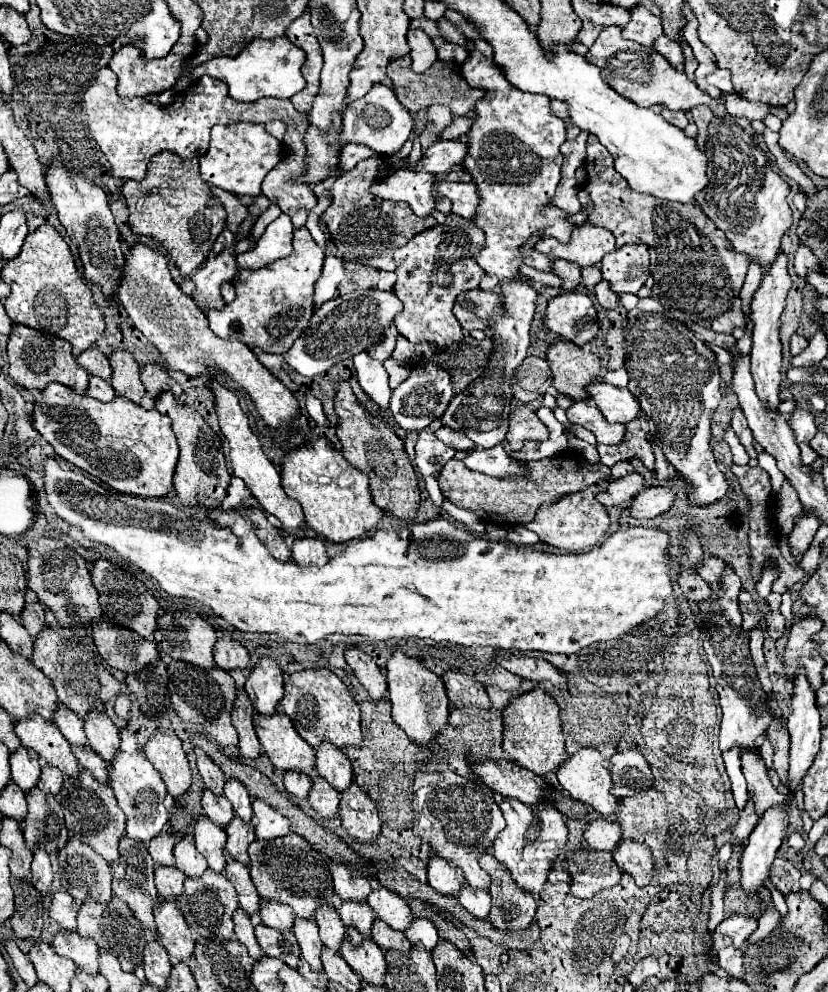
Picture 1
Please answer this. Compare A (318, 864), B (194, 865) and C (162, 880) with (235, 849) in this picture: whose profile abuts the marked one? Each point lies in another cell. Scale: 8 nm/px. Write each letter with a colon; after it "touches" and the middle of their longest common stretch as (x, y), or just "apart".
A: touches (247, 851)
B: apart
C: apart

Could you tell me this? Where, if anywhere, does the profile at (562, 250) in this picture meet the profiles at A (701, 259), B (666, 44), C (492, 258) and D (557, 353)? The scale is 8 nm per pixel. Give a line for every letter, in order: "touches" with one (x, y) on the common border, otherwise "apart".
A: touches (606, 229)
B: apart
C: touches (559, 239)
D: apart

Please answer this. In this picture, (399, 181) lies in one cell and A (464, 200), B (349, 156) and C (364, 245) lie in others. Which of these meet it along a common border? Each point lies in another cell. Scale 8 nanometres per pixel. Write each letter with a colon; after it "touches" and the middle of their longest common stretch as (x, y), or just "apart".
A: touches (431, 193)
B: apart
C: touches (394, 201)

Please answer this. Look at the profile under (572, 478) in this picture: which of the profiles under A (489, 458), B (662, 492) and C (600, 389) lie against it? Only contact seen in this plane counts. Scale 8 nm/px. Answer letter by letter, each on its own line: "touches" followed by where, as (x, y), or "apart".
A: touches (496, 476)
B: apart
C: apart

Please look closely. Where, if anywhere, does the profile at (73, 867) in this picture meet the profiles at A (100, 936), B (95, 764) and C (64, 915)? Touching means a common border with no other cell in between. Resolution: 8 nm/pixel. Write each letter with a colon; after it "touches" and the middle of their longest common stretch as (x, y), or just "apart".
A: touches (96, 899)
B: apart
C: touches (71, 895)

